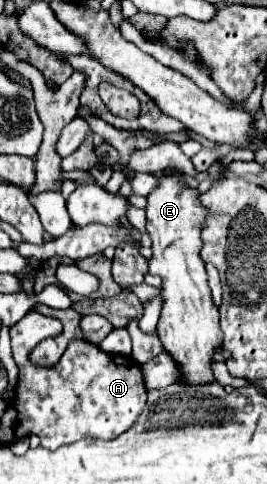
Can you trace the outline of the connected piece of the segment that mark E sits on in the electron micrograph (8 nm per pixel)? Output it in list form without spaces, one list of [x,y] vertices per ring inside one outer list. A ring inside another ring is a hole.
[[[165,168],[157,178],[157,188],[147,196],[147,234],[151,238],[149,274],[161,278],[161,316],[157,334],[165,350],[181,362],[185,382],[207,384],[213,382],[211,356],[221,346],[219,312],[213,304],[211,290],[207,286],[205,264],[199,258],[201,250],[201,226],[209,216],[209,210],[199,200],[199,190],[189,188],[181,170]]]

